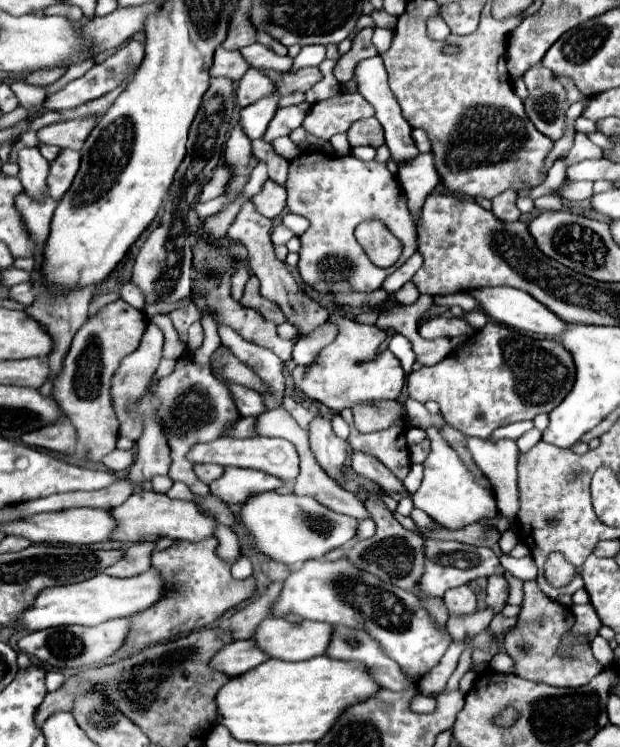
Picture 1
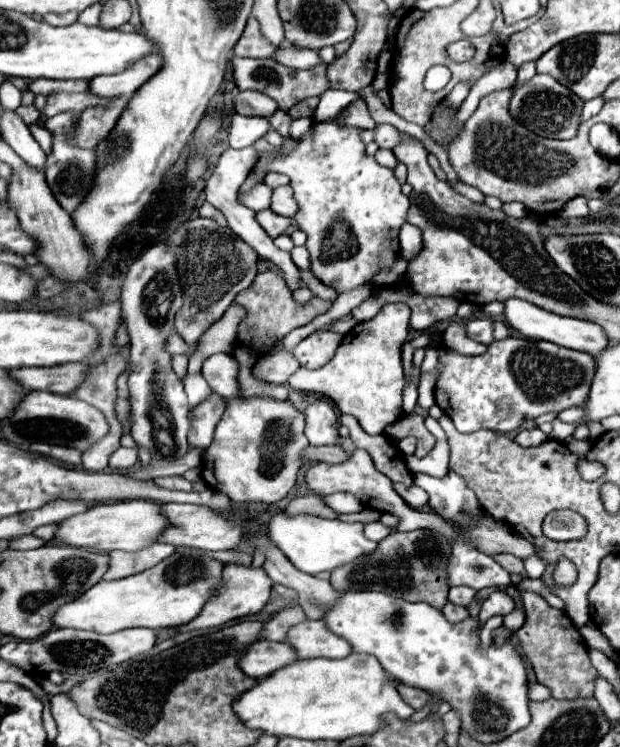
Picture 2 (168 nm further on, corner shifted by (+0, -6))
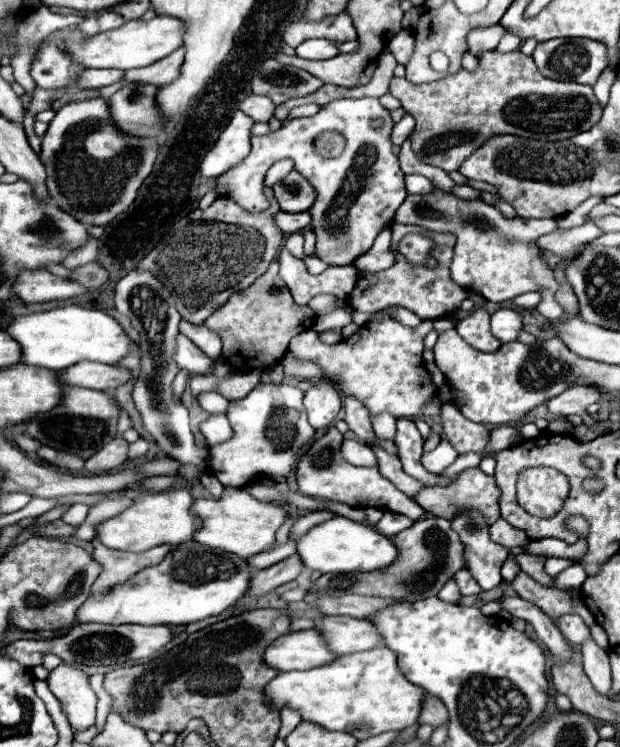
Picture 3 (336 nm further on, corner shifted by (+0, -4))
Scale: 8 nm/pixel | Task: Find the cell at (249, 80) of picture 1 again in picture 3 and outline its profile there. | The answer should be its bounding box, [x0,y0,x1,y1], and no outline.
[239,93,275,123]

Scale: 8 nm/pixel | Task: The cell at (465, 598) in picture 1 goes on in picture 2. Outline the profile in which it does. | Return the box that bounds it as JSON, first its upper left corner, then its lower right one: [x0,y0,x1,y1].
[449,585,477,607]

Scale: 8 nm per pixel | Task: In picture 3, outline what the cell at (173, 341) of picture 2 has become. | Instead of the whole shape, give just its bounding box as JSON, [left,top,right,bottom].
[179,321,221,359]

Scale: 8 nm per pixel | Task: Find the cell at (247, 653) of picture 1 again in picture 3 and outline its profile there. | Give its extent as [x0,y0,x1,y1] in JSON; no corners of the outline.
[263,629,335,671]

